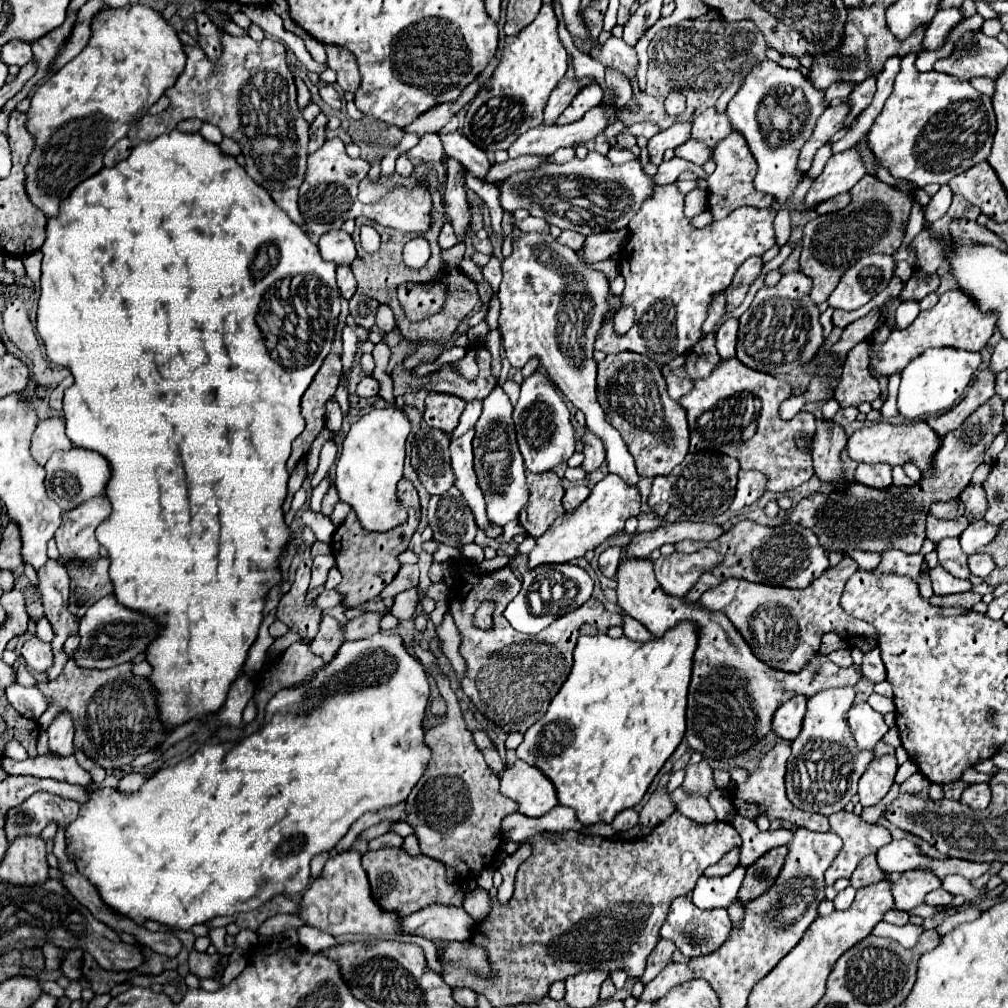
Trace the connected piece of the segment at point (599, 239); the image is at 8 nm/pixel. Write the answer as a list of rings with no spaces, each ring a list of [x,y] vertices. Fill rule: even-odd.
[[[629,229],[589,235],[585,241],[585,247],[583,247],[583,251],[579,251],[579,255],[585,255],[587,263],[605,261],[613,253],[617,253],[627,243],[627,239],[629,239]]]

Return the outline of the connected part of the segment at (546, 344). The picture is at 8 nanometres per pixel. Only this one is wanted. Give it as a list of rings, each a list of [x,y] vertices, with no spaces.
[[[519,233],[511,239],[511,245],[511,257],[501,263],[503,281],[499,287],[499,331],[509,363],[521,369],[529,359],[537,357],[547,379],[585,413],[587,427],[603,439],[609,473],[637,487],[639,475],[635,471],[635,461],[623,437],[619,437],[619,431],[607,425],[595,391],[595,339],[609,313],[621,307],[621,297],[611,291],[605,273],[591,269],[573,249],[557,243],[551,235]]]

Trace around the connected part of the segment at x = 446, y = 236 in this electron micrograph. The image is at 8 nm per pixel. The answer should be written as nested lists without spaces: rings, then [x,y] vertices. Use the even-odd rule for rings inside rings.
[[[447,221],[447,223],[443,225],[443,229],[441,229],[441,235],[439,235],[439,247],[441,247],[441,249],[449,249],[449,247],[461,243],[461,241],[463,241],[463,235],[457,235],[457,233],[453,231],[451,223]]]

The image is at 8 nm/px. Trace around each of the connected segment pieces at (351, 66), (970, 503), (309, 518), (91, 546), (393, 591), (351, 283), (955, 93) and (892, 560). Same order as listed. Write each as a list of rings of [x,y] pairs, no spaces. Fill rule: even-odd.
[[[325,45],[325,51],[327,51],[327,67],[337,73],[339,87],[343,91],[355,93],[359,83],[361,83],[361,75],[357,71],[355,57],[347,49],[343,49],[343,47]]]
[[[967,485],[967,489],[959,495],[959,499],[965,505],[965,517],[969,521],[983,519],[987,511],[987,499],[985,499],[985,491],[981,485]]]
[[[307,511],[303,515],[303,523],[313,529],[315,537],[319,541],[325,541],[325,543],[329,543],[331,541],[331,535],[335,533],[335,525],[331,523],[331,519],[329,517],[323,517],[321,513],[315,513],[315,511]]]
[[[105,495],[93,497],[85,503],[81,503],[79,507],[65,511],[63,525],[55,533],[55,543],[57,543],[61,557],[63,559],[67,559],[67,557],[71,557],[71,559],[95,559],[95,557],[99,557],[99,541],[95,539],[95,527],[99,523],[103,523],[109,517],[109,513],[111,513],[111,503]]]
[[[401,565],[397,577],[393,583],[389,583],[383,591],[381,591],[381,599],[393,599],[395,595],[399,595],[401,591],[413,589],[419,585],[419,567],[417,565]]]
[[[339,266],[336,270],[336,283],[340,294],[349,300],[356,292],[357,282],[350,266]]]
[[[910,53],[901,59],[901,71],[895,79],[893,93],[885,101],[881,115],[875,119],[867,135],[869,149],[895,179],[905,179],[915,187],[925,187],[929,183],[945,185],[955,175],[971,169],[973,165],[989,157],[995,133],[995,113],[991,99],[975,91],[969,81],[961,81],[957,77],[935,71],[919,73],[914,65],[916,58],[917,55]]]
[[[889,549],[883,555],[883,571],[891,571],[891,573],[897,573],[897,575],[909,575],[915,581],[919,579],[921,563],[923,563],[923,555],[921,553],[907,555],[903,551]]]

